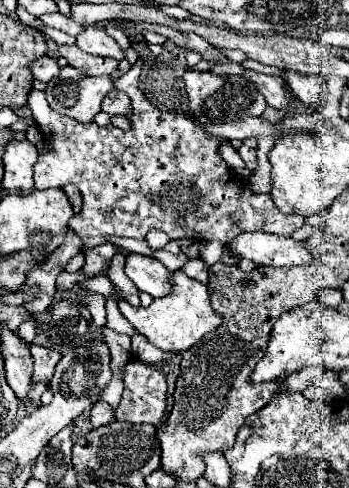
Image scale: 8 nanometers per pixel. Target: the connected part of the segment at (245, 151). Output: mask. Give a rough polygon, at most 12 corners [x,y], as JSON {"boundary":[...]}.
{"boundary":[[255,137],[243,141],[239,147],[241,159],[251,171],[257,169]]}

